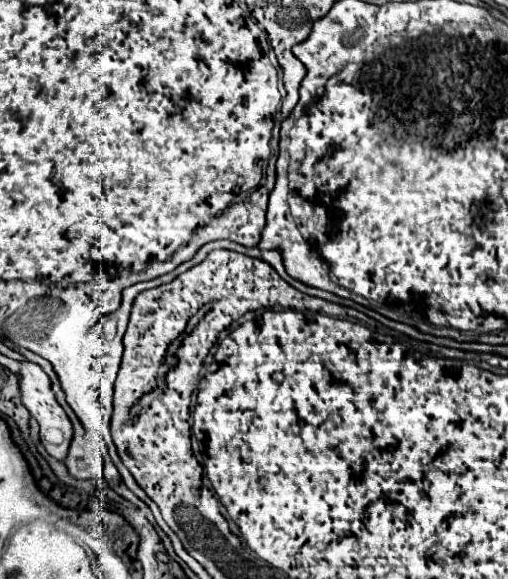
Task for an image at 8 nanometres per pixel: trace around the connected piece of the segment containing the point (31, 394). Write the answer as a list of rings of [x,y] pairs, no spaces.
[[[21,360],[19,362],[21,372],[19,372],[19,390],[21,390],[21,402],[27,408],[27,412],[31,414],[31,418],[37,420],[39,424],[39,436],[41,436],[41,444],[43,448],[57,460],[63,460],[67,456],[67,448],[73,436],[73,428],[69,418],[65,416],[63,408],[57,404],[55,394],[51,390],[51,380],[49,376],[41,370],[39,364],[29,362],[29,360]]]

